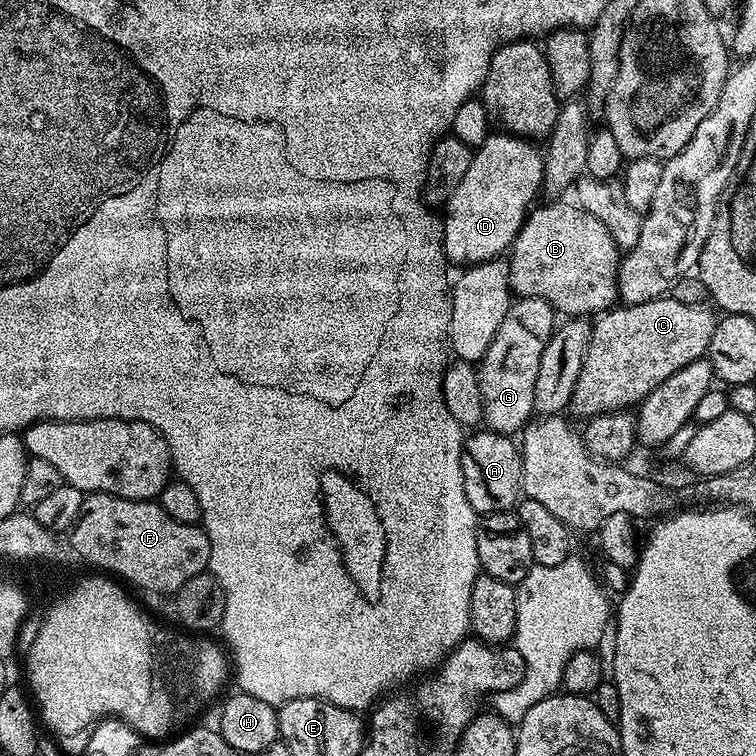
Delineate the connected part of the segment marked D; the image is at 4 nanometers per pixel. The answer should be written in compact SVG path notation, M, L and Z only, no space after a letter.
M489 134L473 151L462 183L447 202L448 213L442 216L444 252L453 265L481 264L503 257L511 249L531 200L541 195L544 187L545 153L532 144L531 139L515 134Z

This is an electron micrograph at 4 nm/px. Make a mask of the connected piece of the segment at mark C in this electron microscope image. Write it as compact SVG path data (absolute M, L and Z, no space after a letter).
M671 298L641 304L624 304L603 313L592 324L590 346L584 355L582 374L578 374L578 386L574 386L571 411L576 411L578 415L584 416L583 418L591 418L603 412L618 412L639 405L655 387L665 382L666 378L707 353L717 319L717 313L703 303L683 304Z

